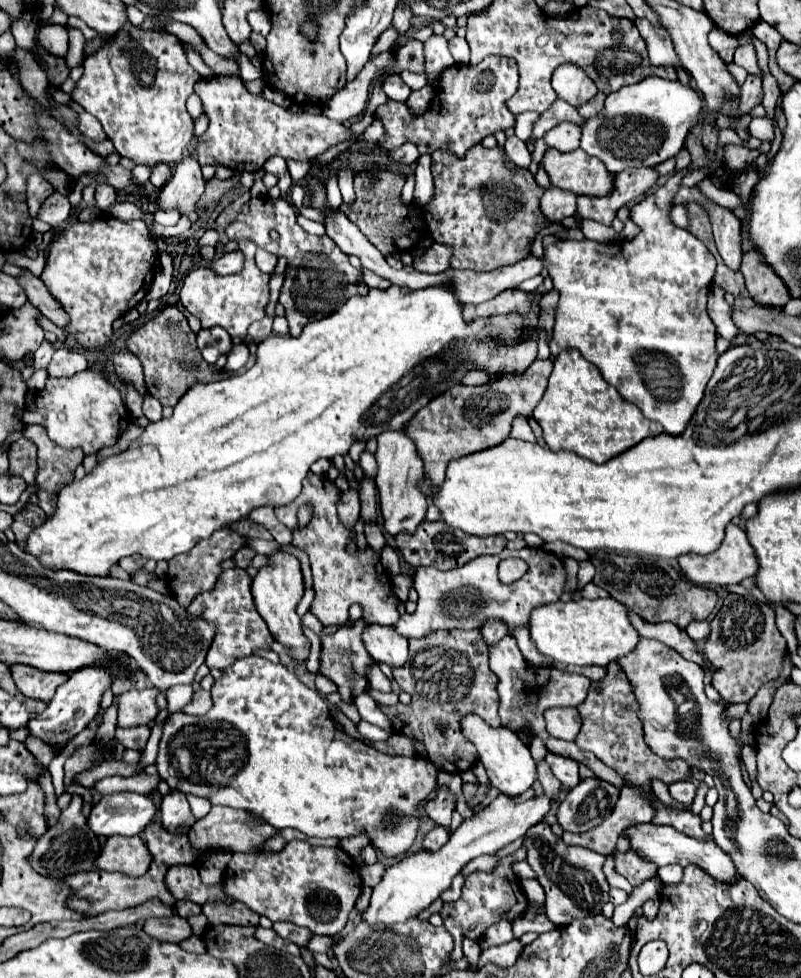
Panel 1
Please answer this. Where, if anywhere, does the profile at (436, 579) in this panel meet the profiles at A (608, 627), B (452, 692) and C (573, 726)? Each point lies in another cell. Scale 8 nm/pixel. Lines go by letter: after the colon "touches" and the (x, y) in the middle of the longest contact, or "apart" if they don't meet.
A: touches (537, 607)
B: touches (443, 629)
C: apart

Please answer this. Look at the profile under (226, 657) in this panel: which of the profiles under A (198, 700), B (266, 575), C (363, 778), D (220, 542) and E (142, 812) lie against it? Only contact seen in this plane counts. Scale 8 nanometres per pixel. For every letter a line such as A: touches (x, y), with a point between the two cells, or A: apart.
A: apart
B: touches (259, 613)
C: touches (236, 660)
D: touches (205, 591)
E: apart

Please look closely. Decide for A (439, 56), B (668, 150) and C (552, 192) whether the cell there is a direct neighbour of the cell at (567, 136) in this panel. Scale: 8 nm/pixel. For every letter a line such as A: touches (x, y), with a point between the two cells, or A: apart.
A: apart
B: touches (580, 136)
C: apart

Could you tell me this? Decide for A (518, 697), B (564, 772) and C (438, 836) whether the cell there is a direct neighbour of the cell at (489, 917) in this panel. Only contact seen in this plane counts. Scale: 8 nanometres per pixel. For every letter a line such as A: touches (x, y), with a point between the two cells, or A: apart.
A: apart
B: apart
C: apart

